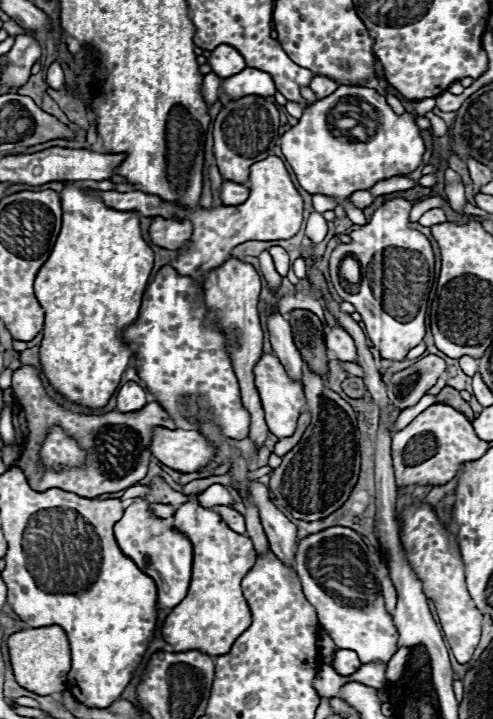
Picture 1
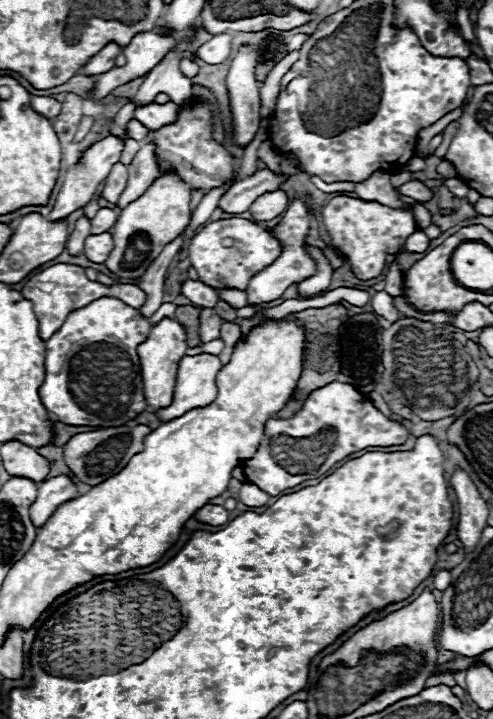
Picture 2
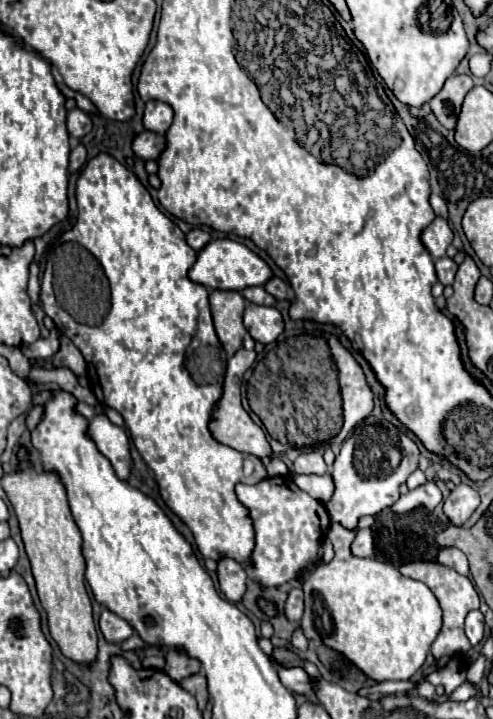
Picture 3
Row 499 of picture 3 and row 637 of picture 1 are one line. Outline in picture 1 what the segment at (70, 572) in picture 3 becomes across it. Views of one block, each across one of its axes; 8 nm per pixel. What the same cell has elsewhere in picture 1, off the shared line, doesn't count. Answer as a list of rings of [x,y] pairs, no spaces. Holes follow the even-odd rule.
[[[42,626],[14,632],[6,640],[6,646],[14,678],[22,688],[38,696],[50,696],[54,692],[66,690],[66,674],[70,670],[70,646],[66,632],[60,626]]]

